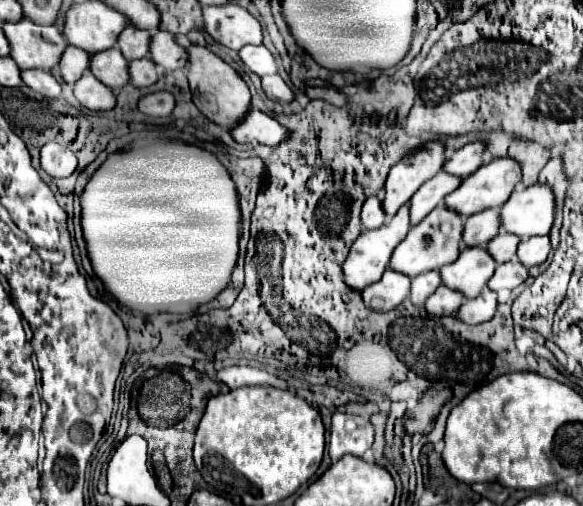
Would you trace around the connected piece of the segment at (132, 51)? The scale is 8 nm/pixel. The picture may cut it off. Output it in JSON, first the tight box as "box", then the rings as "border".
{"box":[117,25,151,61],"border":[[[127,25],[121,31],[117,45],[127,61],[135,61],[149,55],[149,41],[151,41],[151,33],[145,33],[133,25]]]}

